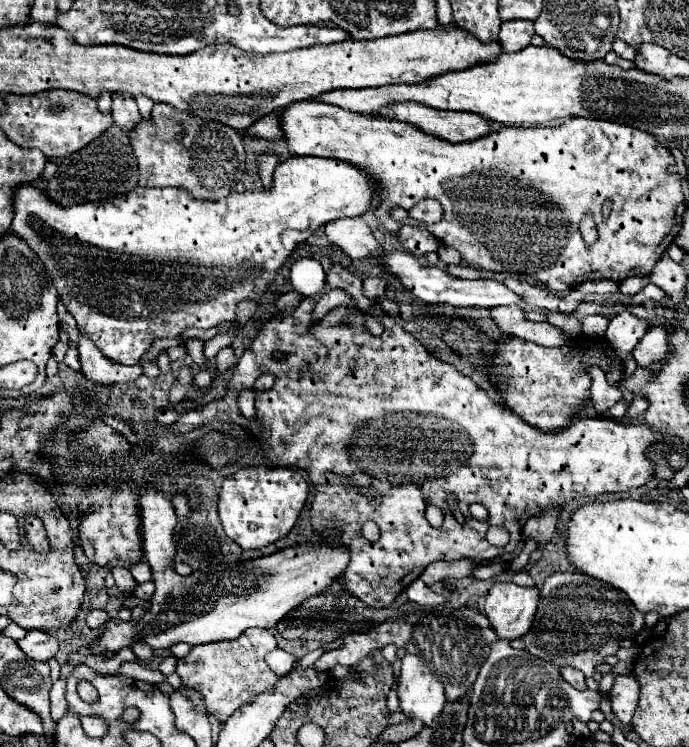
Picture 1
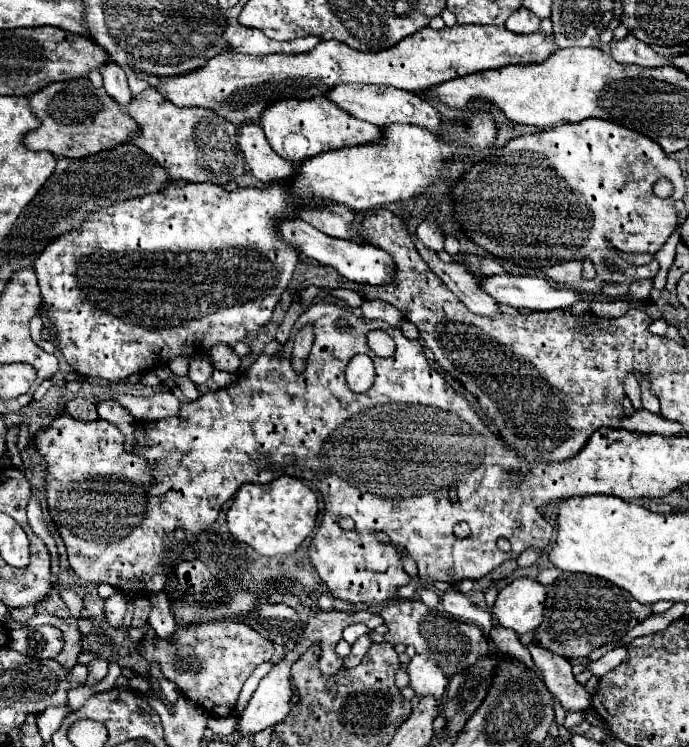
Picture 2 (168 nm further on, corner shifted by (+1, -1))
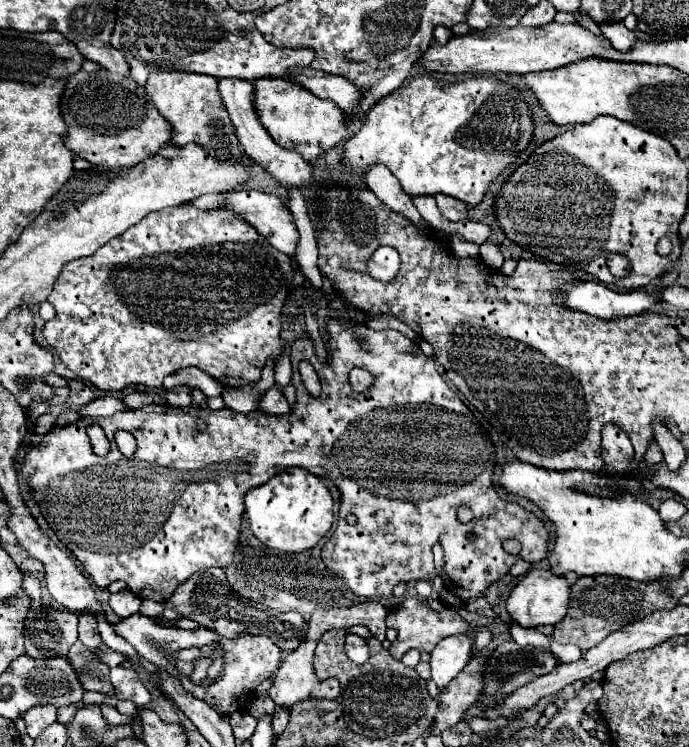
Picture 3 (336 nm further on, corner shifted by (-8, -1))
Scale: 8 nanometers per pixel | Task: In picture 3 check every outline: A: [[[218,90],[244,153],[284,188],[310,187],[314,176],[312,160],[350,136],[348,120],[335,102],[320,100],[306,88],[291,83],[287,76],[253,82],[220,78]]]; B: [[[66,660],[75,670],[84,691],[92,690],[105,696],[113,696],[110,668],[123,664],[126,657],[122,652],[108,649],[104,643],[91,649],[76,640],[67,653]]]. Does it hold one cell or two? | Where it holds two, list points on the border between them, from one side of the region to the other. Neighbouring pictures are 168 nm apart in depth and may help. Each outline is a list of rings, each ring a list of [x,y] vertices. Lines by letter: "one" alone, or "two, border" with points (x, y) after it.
A: two, border (253, 82), (252, 105), (258, 122), (276, 143), (285, 148), (293, 149), (310, 163)
B: two, border (108, 649), (101, 650), (97, 655), (110, 667)

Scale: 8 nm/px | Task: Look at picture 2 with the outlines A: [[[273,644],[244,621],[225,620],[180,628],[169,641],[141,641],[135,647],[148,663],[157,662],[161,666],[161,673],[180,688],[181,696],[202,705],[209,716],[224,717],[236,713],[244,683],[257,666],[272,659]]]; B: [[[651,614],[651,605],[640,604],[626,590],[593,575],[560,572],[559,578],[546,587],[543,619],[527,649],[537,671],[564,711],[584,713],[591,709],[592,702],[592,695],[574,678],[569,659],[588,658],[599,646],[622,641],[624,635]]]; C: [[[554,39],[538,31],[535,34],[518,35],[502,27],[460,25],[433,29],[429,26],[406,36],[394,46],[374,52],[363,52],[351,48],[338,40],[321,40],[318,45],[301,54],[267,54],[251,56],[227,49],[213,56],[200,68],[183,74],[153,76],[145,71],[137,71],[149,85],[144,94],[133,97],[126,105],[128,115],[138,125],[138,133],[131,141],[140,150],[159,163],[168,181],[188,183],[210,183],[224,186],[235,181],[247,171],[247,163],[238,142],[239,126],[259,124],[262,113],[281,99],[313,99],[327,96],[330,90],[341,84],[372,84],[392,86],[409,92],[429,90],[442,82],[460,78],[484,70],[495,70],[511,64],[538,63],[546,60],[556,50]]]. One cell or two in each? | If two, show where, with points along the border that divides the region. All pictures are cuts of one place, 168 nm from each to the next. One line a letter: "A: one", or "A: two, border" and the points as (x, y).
A: one
B: two, border (532, 644), (534, 643), (568, 659)
C: two, border (149, 87), (157, 89), (178, 106), (209, 108), (238, 127)

